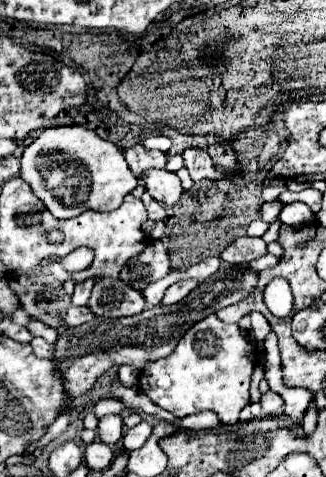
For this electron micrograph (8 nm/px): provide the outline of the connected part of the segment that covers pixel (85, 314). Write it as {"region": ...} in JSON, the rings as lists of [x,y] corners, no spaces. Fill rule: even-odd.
{"region":[[[71,306],[65,316],[65,322],[67,322],[67,326],[81,326],[85,322],[91,322],[93,318],[95,318],[95,314],[87,306]]]}

